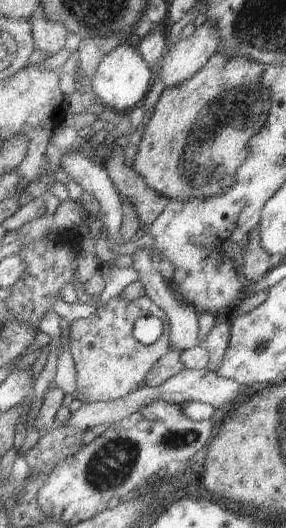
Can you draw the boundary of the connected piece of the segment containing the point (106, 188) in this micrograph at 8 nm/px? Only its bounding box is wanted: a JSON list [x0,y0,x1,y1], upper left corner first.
[61,149,124,244]

